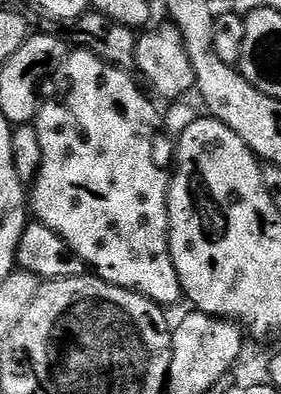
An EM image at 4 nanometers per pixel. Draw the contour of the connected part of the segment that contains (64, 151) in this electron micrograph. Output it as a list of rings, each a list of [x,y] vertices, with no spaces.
[[[77,48],[68,53],[67,59],[63,65],[63,72],[69,75],[69,89],[65,92],[62,100],[53,100],[50,104],[42,103],[37,109],[37,119],[35,127],[39,136],[39,147],[42,151],[42,162],[38,168],[36,179],[31,184],[31,212],[33,212],[38,221],[46,224],[67,246],[71,246],[74,254],[84,260],[86,265],[101,279],[109,284],[114,284],[120,288],[131,288],[134,292],[148,296],[155,303],[162,306],[169,304],[182,303],[183,293],[179,274],[175,274],[175,266],[171,262],[171,250],[169,249],[169,182],[170,177],[165,176],[163,169],[157,165],[157,160],[153,157],[153,135],[162,123],[163,116],[157,108],[141,93],[142,85],[132,79],[130,73],[124,72],[122,68],[116,68],[113,64],[106,64],[105,61],[88,52],[85,48]]]

